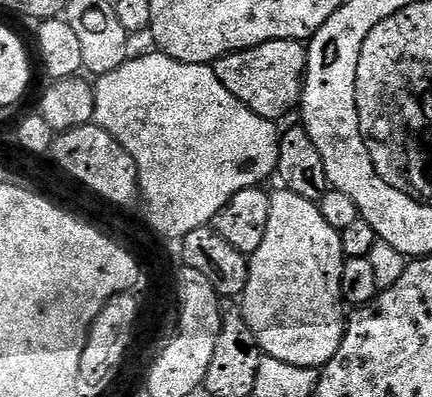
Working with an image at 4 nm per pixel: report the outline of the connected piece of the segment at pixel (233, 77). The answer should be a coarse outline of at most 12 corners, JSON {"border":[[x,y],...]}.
{"border":[[270,40],[215,62],[258,116],[300,105],[308,48]]}

